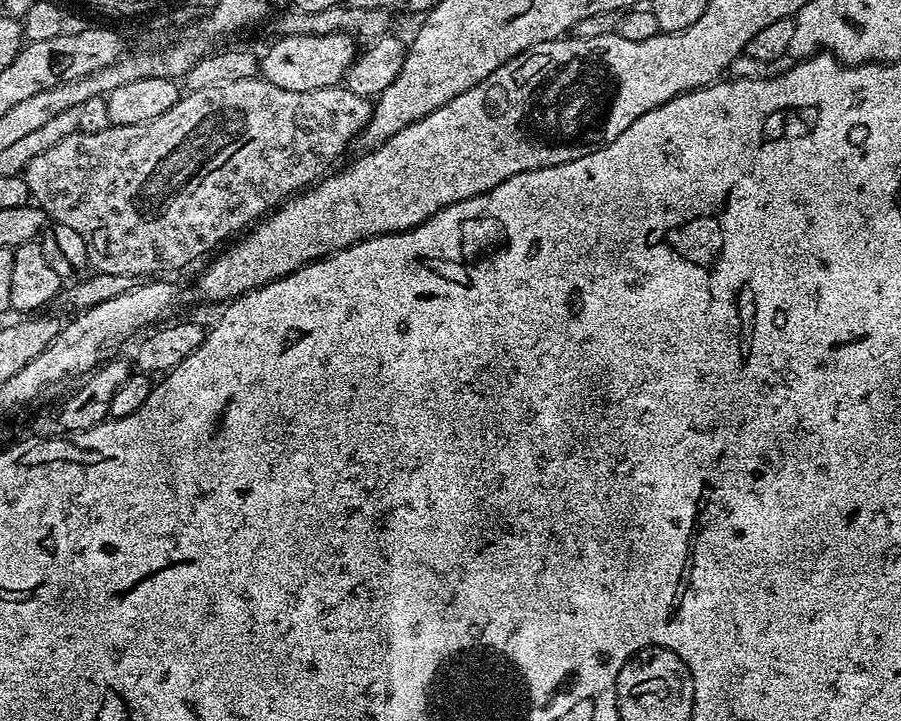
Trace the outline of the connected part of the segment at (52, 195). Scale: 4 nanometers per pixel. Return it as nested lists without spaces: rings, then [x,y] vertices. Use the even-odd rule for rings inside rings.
[[[263,78],[222,82],[181,95],[180,100],[174,102],[170,110],[166,110],[166,114],[158,114],[158,118],[150,118],[146,122],[112,124],[106,130],[97,132],[74,131],[62,138],[62,142],[50,146],[50,150],[42,150],[38,158],[34,158],[25,166],[22,175],[28,183],[31,199],[43,208],[55,223],[70,226],[73,230],[78,230],[78,234],[82,234],[82,238],[88,244],[93,265],[104,263],[100,265],[107,266],[113,272],[131,273],[136,278],[143,277],[147,268],[156,268],[160,273],[168,274],[171,268],[184,268],[187,264],[194,263],[199,256],[207,257],[215,253],[223,240],[231,241],[231,236],[235,232],[243,233],[249,225],[269,215],[293,194],[317,183],[333,167],[331,164],[347,150],[348,143],[351,140],[355,141],[364,131],[369,118],[372,117],[373,107],[373,101],[369,97],[354,94],[347,86],[322,90],[282,90],[282,86],[274,86]]]

